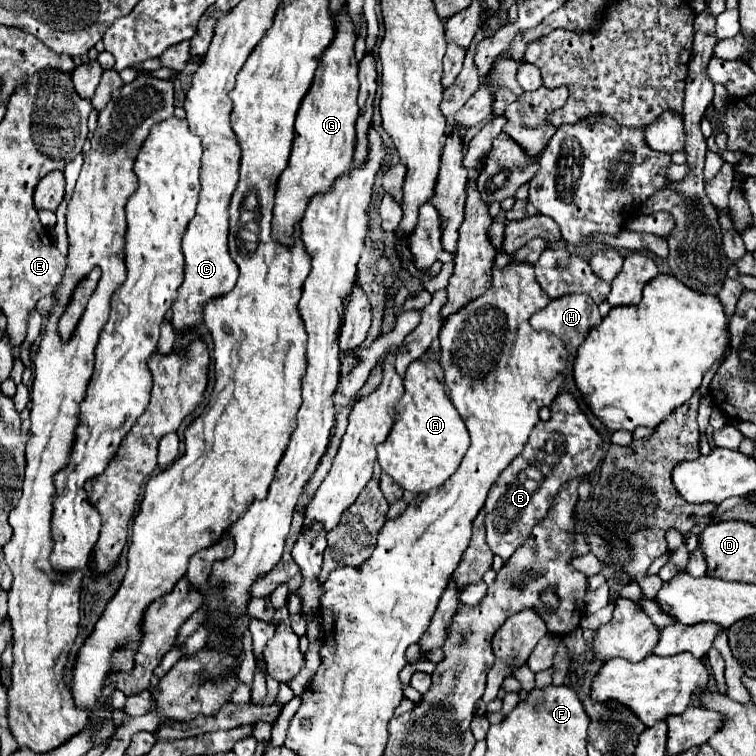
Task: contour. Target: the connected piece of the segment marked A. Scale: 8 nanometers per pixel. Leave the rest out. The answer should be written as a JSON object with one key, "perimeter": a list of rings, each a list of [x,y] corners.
{"perimeter":[[[419,360],[411,362],[405,372],[405,394],[397,408],[399,416],[395,418],[395,426],[391,428],[389,438],[377,448],[377,460],[383,472],[403,490],[415,494],[439,488],[459,468],[469,448],[469,432],[461,416],[455,412],[455,406],[435,372]]]}

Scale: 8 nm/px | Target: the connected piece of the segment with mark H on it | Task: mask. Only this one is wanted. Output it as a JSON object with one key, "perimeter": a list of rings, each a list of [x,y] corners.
{"perimeter":[[[587,294],[555,298],[531,318],[531,326],[535,330],[551,332],[573,348],[579,348],[589,330],[597,324],[601,324],[601,314],[597,304]]]}

